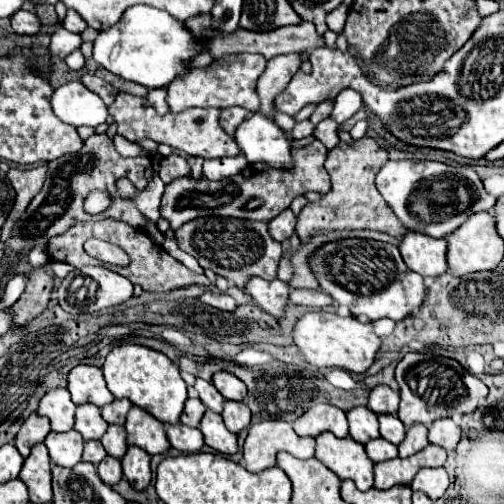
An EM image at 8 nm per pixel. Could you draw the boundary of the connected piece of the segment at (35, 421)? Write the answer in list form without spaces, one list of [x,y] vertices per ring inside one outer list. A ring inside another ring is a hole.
[[[34,412],[24,420],[14,444],[20,450],[20,454],[26,458],[34,444],[44,442],[48,432],[50,432],[50,420],[46,420],[46,416],[40,416],[40,414]]]

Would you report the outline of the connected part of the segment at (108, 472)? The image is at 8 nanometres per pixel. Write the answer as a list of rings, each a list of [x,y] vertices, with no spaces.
[[[106,456],[100,464],[98,464],[98,476],[106,482],[106,484],[116,484],[122,478],[122,464],[118,458]]]

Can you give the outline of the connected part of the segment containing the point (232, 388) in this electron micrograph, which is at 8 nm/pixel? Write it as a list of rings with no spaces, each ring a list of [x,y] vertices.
[[[216,372],[212,376],[212,384],[218,388],[218,392],[226,400],[244,400],[246,398],[246,386],[230,372]]]

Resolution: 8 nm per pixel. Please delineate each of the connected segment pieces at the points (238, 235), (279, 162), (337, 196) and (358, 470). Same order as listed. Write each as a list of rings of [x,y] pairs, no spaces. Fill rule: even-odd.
[[[206,216],[186,222],[174,232],[178,246],[198,258],[202,268],[210,268],[212,272],[234,280],[238,288],[244,286],[246,278],[262,276],[266,280],[276,278],[276,268],[282,258],[280,242],[274,242],[266,230],[266,222],[254,222],[244,218],[222,218],[222,216]]]
[[[254,114],[234,132],[234,140],[248,162],[268,162],[270,166],[290,166],[290,140],[274,120]]]
[[[370,136],[354,140],[354,144],[340,142],[338,146],[334,146],[326,158],[326,170],[332,178],[332,188],[320,202],[312,202],[302,208],[296,224],[300,240],[306,240],[316,230],[336,230],[336,228],[370,228],[386,232],[394,238],[406,234],[406,228],[402,226],[402,222],[398,222],[396,214],[390,210],[390,206],[386,206],[384,198],[378,194],[374,186],[374,176],[378,174],[380,166],[386,160],[388,152]]]
[[[330,432],[316,436],[316,456],[342,480],[350,478],[360,490],[374,484],[374,462],[368,458],[364,444],[346,438],[336,438]]]

